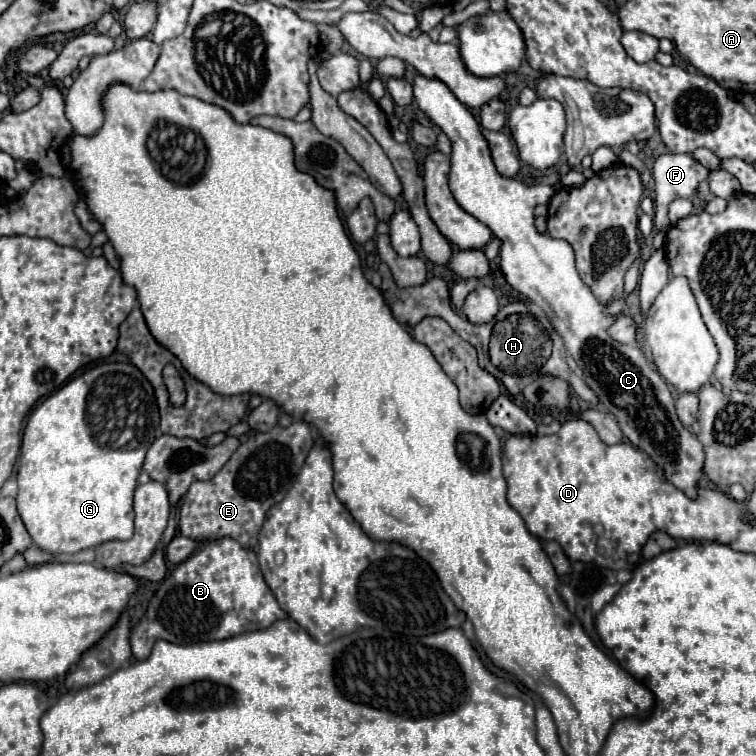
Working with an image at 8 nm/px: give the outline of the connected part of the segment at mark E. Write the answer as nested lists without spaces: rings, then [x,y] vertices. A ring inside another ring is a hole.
[[[294,421],[290,427],[276,425],[268,433],[258,433],[244,441],[210,481],[190,485],[180,509],[180,535],[200,543],[232,537],[244,547],[254,547],[248,541],[258,535],[266,511],[286,497],[310,447],[312,435],[304,421]]]

